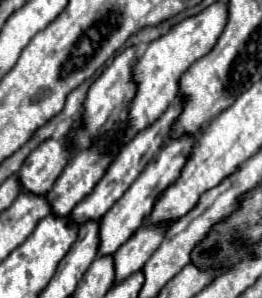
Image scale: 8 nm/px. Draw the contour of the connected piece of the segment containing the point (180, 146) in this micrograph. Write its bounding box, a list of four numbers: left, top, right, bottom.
[97,137,195,257]

